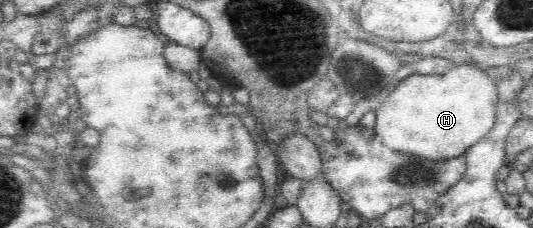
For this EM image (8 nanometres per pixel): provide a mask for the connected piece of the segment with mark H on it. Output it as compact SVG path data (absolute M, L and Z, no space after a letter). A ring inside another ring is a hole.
M453 66L443 75L409 75L377 107L375 134L399 154L451 159L464 154L493 128L497 101L497 83L477 66Z

